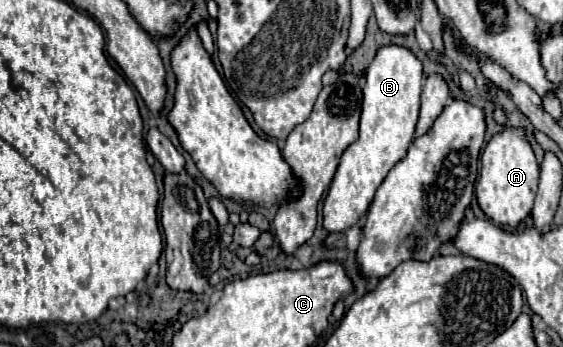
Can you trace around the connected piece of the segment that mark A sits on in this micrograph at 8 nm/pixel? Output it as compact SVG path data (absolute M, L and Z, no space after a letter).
M505 127L503 131L495 133L483 149L481 171L475 187L475 195L483 213L499 225L517 227L533 209L537 181L539 181L539 163L535 159L531 143L525 137L525 129Z

